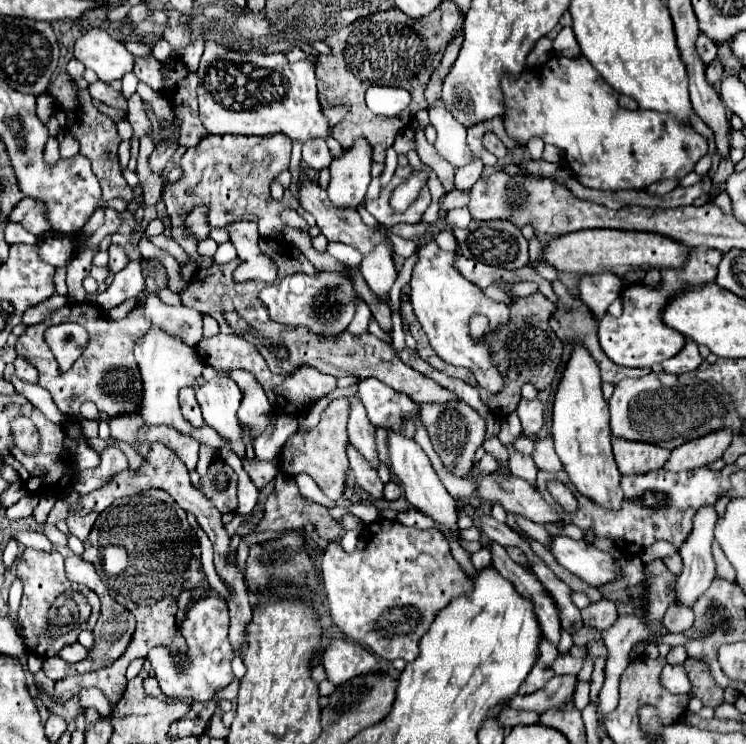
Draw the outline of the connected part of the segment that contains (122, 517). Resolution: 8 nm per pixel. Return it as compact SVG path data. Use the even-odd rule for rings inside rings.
M147 490L137 496L121 498L119 504L109 506L97 516L95 528L85 542L83 558L95 566L109 594L133 612L135 636L127 652L113 666L59 680L53 694L57 702L65 702L79 690L95 686L103 690L115 706L125 692L125 670L131 660L145 658L153 646L165 644L165 640L169 640L171 646L185 650L185 640L177 634L175 600L183 590L193 590L205 582L205 572L199 570L199 554L197 534L189 526L185 510L181 510L165 490ZM137 602L143 602L143 605Z

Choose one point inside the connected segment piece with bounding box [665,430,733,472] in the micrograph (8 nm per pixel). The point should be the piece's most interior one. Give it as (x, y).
(691, 455)

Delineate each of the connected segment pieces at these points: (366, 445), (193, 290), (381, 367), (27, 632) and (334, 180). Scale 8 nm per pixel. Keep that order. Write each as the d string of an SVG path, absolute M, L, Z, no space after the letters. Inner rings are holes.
M351 396L351 412L349 412L349 442L351 446L369 462L371 468L379 470L379 454L375 446L375 426L369 422L365 408L359 396Z
M235 260L227 264L213 264L211 268L197 272L189 288L181 294L185 306L195 308L201 314L211 314L219 322L221 332L233 332L233 328L229 328L229 324L223 318L221 296L229 294L231 288L235 286L233 282L235 268L237 268Z
M261 304L255 310L245 310L243 318L247 320L249 326L259 330L263 336L271 338L277 344L287 346L289 358L287 360L277 360L277 358L273 358L267 352L265 346L261 346L257 342L257 348L263 354L263 358L265 358L265 362L267 362L267 366L269 366L269 370L273 374L289 376L289 374L297 372L301 366L311 366L311 368L319 370L321 374L329 374L329 376L335 376L335 378L341 378L341 376L355 376L357 380L361 380L361 378L377 378L377 380L385 382L387 386L391 386L393 390L399 390L399 392L407 394L417 404L445 404L445 402L461 400L459 396L455 396L453 392L445 390L443 386L439 386L431 378L425 378L423 374L417 374L411 366L405 366L401 360L397 360L397 354L393 352L391 344L379 340L371 332L355 336L355 334L345 330L345 334L341 334L341 338L317 338L317 334L309 334L309 330L305 330L305 326L289 328L289 326L271 322L267 318L267 314L265 314Z
M25 548L23 554L17 560L17 576L23 580L23 598L21 598L21 606L17 612L17 618L21 618L21 638L25 638L25 646L29 652L41 656L41 658L51 658L51 656L59 656L59 650L63 650L69 644L77 642L77 636L81 630L92 631L99 618L99 596L89 590L87 586L77 586L79 592L83 592L87 596L87 600L91 606L91 618L87 622L78 623L73 630L69 630L67 634L61 634L57 638L47 638L43 634L43 630L47 628L47 612L51 608L51 604L55 602L55 598L59 594L63 594L65 590L73 588L73 582L69 582L65 578L65 570L63 570L63 556L53 550L53 552L41 552L41 550L33 550L33 548Z
M359 138L351 150L333 160L329 182L329 200L333 206L359 208L365 200L371 182L371 148L367 140Z

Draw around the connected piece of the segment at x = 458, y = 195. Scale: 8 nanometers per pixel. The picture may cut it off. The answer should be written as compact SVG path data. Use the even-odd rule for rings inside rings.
M453 190L449 192L445 198L441 198L441 206L445 206L447 210L453 210L453 208L465 208L467 206L467 192L465 190Z

